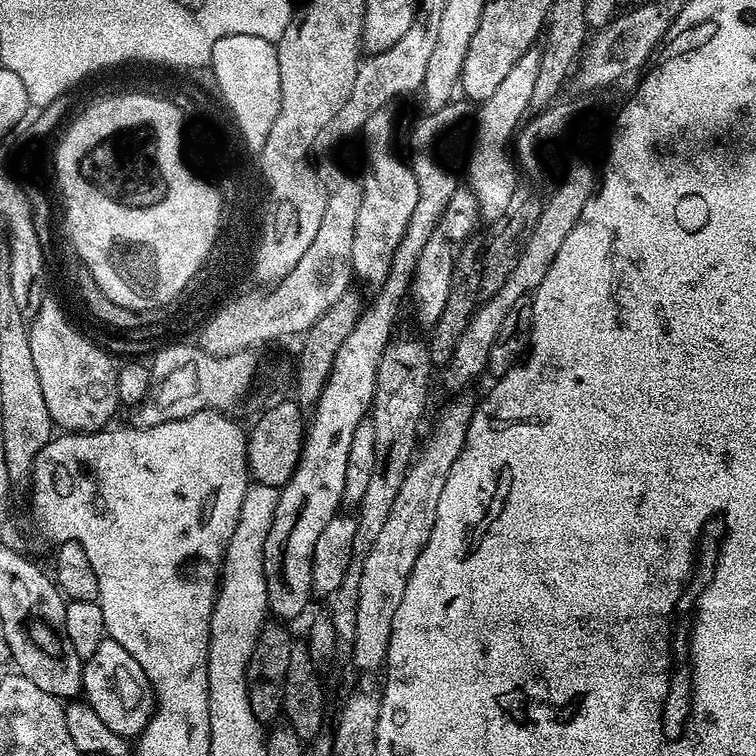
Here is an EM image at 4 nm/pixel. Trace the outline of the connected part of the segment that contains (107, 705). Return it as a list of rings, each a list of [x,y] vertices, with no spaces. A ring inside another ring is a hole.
[[[104,638],[98,648],[82,664],[84,670],[83,699],[92,707],[94,714],[125,738],[139,737],[154,711],[152,684],[146,678],[142,666],[118,646],[118,642]]]

